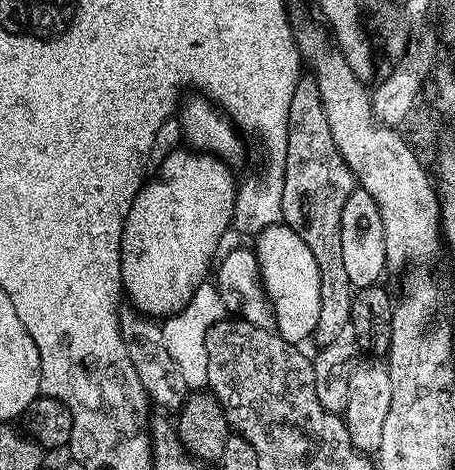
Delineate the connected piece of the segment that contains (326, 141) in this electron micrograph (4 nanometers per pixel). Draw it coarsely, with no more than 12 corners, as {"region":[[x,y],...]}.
{"region":[[313,76],[288,104],[282,222],[320,272],[313,341],[339,341],[355,287],[340,212],[354,173]]}

